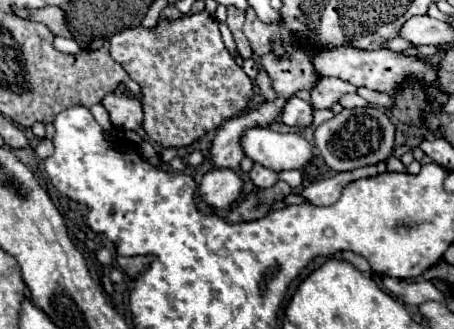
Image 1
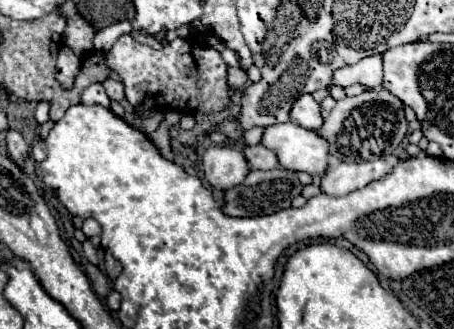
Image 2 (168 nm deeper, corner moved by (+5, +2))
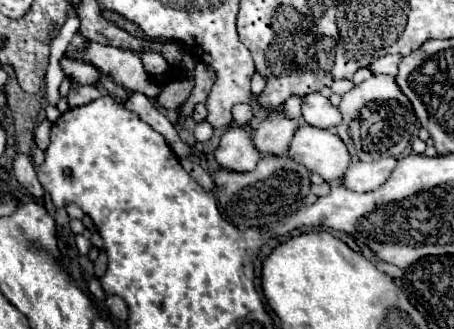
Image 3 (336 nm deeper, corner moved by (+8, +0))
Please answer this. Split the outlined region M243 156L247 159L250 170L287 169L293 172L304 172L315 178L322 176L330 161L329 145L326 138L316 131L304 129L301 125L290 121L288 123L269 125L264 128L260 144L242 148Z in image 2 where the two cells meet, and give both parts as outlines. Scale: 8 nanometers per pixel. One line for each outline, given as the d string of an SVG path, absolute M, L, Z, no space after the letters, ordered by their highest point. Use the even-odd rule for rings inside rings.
M290 121L288 123L269 125L264 128L260 139L260 145L266 146L273 151L277 157L278 168L287 169L293 172L304 172L315 178L322 176L330 161L329 145L326 138L318 135L316 131L304 129L301 125Z
M257 144L242 148L250 170L272 170L278 168L277 157L264 145Z

